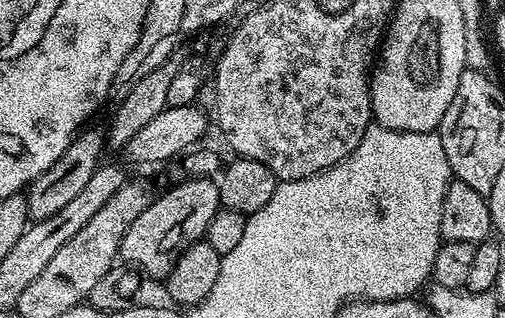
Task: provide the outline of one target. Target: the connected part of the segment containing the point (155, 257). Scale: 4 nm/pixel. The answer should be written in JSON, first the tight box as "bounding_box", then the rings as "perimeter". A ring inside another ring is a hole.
{"bounding_box":[119,176,220,278],"perimeter":[[[192,176],[183,180],[187,181],[152,199],[149,207],[145,207],[145,211],[133,219],[129,231],[125,231],[119,257],[138,267],[146,276],[148,273],[151,277],[166,278],[180,253],[193,242],[206,238],[210,220],[220,211],[218,180]]]}

